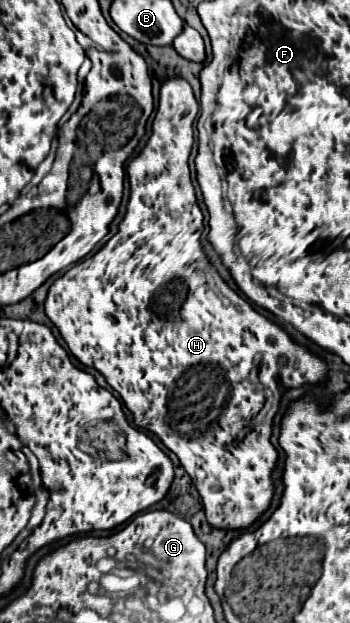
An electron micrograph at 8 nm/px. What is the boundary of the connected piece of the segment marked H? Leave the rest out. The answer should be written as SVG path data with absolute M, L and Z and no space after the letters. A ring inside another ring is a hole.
M168 78L162 82L160 86L160 100L158 100L158 112L156 118L152 122L152 134L144 146L144 150L130 160L128 164L128 180L130 180L130 200L126 206L126 214L118 226L118 232L92 256L82 260L80 264L76 264L74 268L70 268L64 276L56 278L54 284L48 290L46 302L44 302L44 310L46 316L52 320L52 324L58 328L60 336L64 338L64 342L68 344L68 350L72 352L72 356L88 366L88 368L96 368L106 382L112 386L112 390L116 390L122 398L122 402L126 404L126 408L132 412L134 416L134 424L138 428L146 428L152 434L156 434L162 444L172 450L182 468L190 474L196 490L202 496L202 504L204 504L204 512L208 522L214 528L224 528L224 530L246 530L250 528L272 504L272 496L274 496L274 480L272 480L272 472L276 468L278 462L278 450L272 446L270 442L270 424L252 424L252 420L258 416L258 412L264 408L266 404L266 390L282 396L286 390L290 388L302 388L302 386L326 386L328 382L328 364L324 358L316 356L314 352L310 352L308 348L296 344L292 340L292 336L280 328L278 324L274 324L272 320L268 320L266 316L262 316L260 312L254 310L254 306L244 300L242 296L238 296L224 280L222 276L216 272L216 268L210 264L210 260L206 258L202 244L200 244L200 236L204 230L202 224L202 212L196 204L196 194L194 194L194 186L190 180L190 168L188 168L188 156L194 144L194 118L198 114L198 102L194 98L194 92L190 88L190 84L184 78ZM280 360L286 360L284 364L280 364ZM188 426L194 426L196 432L182 432Z

